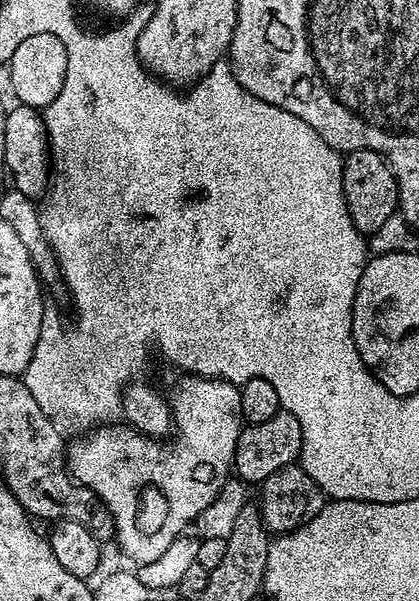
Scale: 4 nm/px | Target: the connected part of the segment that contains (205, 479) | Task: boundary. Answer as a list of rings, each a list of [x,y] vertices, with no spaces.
[[[191,374],[185,375],[184,380],[180,380],[176,384],[176,389],[170,395],[170,407],[172,409],[172,423],[174,425],[174,439],[172,448],[161,442],[159,439],[153,439],[151,436],[145,436],[141,432],[137,432],[131,426],[123,426],[124,428],[116,428],[120,426],[100,426],[95,429],[85,440],[76,440],[67,445],[66,448],[66,463],[69,473],[73,480],[79,482],[85,489],[94,491],[100,495],[102,503],[108,507],[108,512],[112,515],[112,520],[116,523],[116,540],[120,543],[120,548],[133,560],[133,565],[139,566],[142,564],[154,562],[160,558],[160,555],[169,549],[170,544],[179,536],[185,535],[189,531],[190,525],[196,522],[202,514],[202,510],[206,510],[215,498],[219,491],[222,490],[224,483],[230,479],[230,473],[233,471],[236,462],[236,443],[240,437],[240,429],[242,427],[242,417],[240,415],[240,389],[237,385],[226,382],[225,380],[213,380],[211,376],[194,376]]]

